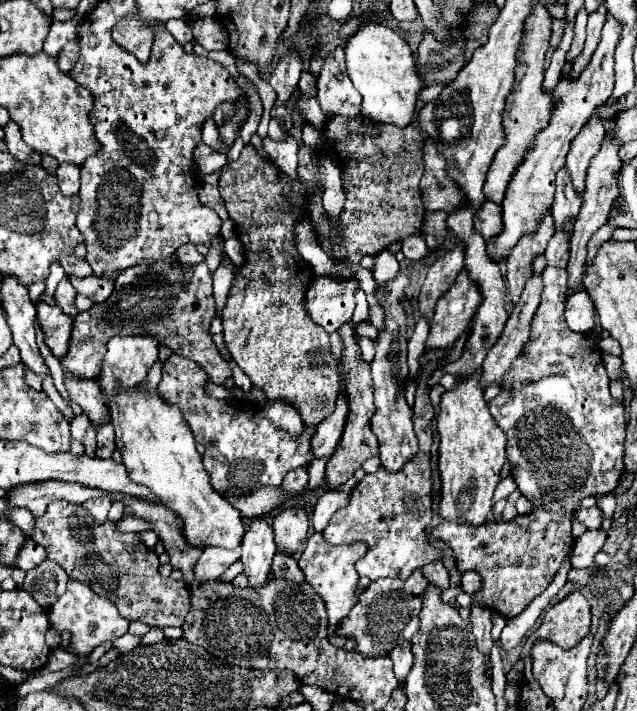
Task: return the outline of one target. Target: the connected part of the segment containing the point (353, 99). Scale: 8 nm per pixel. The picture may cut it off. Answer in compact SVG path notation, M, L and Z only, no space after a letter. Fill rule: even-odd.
M336 48L326 58L316 88L316 98L320 100L326 116L360 116L360 92L356 92L352 80L348 78L342 48Z

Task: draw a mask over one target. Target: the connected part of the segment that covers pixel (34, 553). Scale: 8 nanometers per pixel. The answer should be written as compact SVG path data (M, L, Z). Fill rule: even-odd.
M26 538L26 544L22 544L22 550L20 550L18 558L16 558L16 566L22 568L22 570L32 570L44 558L46 558L44 548L40 548L40 544L36 544L32 538Z

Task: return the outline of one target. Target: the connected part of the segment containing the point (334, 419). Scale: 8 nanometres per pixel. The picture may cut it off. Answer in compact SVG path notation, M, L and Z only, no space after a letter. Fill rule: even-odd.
M342 388L336 402L336 410L318 424L316 436L312 438L312 452L316 458L330 456L336 450L346 418L348 418L348 394Z

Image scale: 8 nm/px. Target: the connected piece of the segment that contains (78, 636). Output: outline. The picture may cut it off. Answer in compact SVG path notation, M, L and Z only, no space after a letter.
M76 580L68 582L68 590L58 598L56 604L52 604L52 608L48 612L48 618L50 618L50 626L54 630L58 630L58 632L70 630L72 640L80 640L82 644L88 642L90 652L96 646L100 646L104 642L112 642L112 640L116 640L116 638L120 638L120 636L124 636L128 632L128 620L124 620L118 614L116 604L110 602L108 598L98 596L86 584L76 582Z

